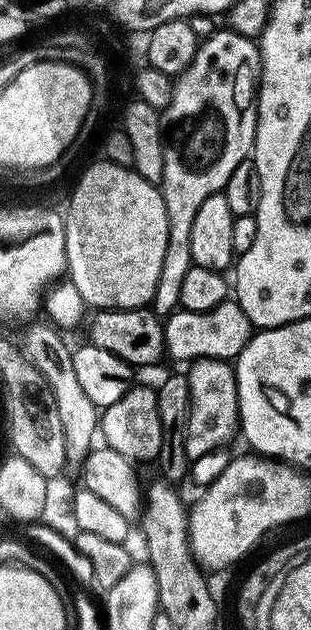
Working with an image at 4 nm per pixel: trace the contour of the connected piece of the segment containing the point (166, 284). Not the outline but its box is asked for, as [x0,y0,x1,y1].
[151,27,261,319]

